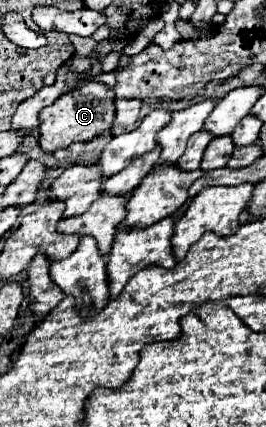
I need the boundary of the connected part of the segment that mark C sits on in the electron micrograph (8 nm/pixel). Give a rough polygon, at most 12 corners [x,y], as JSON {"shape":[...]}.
{"shape":[[81,81],[39,113],[45,153],[111,129],[111,89]]}

